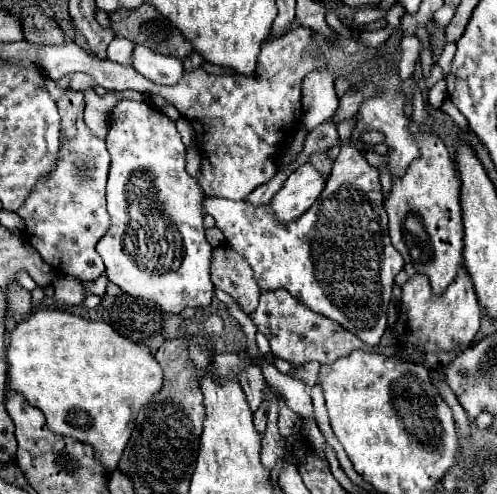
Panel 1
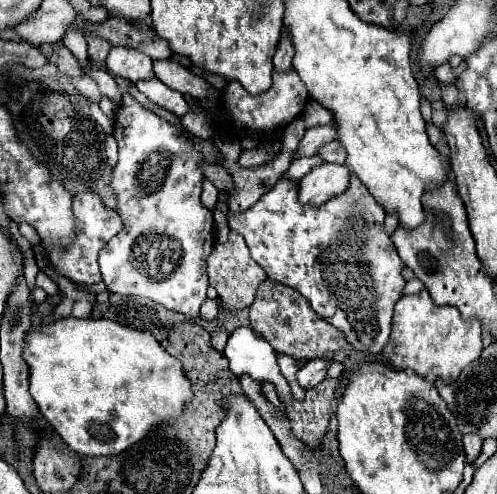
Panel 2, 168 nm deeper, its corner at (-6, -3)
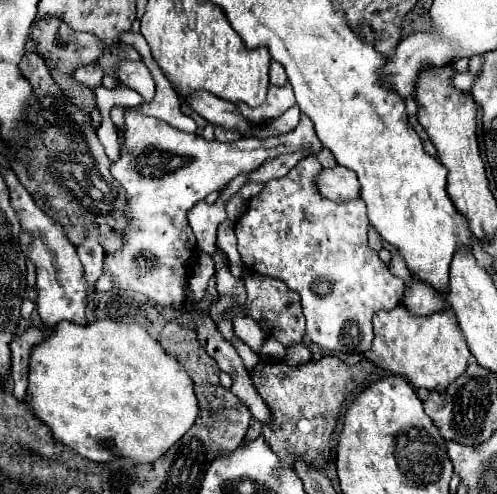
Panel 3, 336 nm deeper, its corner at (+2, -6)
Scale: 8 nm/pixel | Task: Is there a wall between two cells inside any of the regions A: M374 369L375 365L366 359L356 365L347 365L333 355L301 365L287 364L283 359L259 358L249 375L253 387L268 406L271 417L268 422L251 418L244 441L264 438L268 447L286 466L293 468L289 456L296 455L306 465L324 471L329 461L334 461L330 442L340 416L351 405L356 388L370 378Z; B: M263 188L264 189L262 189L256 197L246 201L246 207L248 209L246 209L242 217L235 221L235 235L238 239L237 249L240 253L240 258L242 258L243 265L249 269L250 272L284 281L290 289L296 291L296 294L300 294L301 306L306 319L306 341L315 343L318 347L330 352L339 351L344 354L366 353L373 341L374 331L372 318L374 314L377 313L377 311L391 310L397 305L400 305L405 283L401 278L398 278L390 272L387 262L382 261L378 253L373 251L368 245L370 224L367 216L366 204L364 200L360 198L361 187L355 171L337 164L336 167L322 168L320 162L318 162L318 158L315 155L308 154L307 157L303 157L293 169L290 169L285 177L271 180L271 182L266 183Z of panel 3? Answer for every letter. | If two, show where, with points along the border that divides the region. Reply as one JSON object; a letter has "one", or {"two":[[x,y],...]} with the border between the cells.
{"A":"one","B":{"two":[[322,168],[315,179],[316,188],[321,194],[335,201],[359,198]]}}

